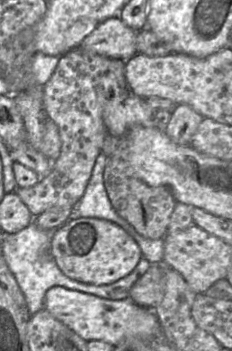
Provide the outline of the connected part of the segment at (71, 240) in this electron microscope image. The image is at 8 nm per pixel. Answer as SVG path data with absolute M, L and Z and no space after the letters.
M98 218L68 220L53 231L51 252L61 272L89 285L108 285L126 277L142 258L136 241L118 225Z

